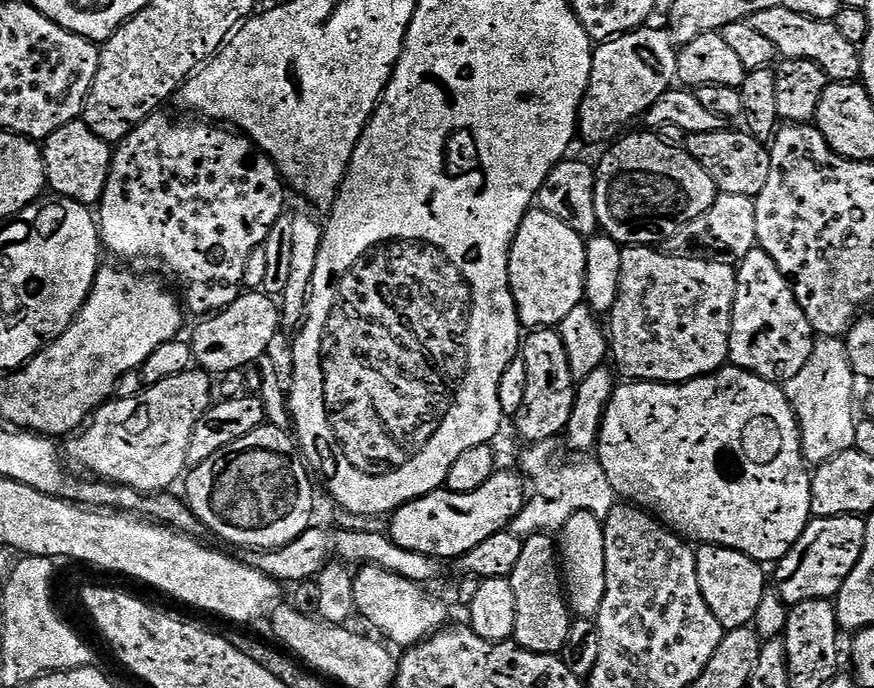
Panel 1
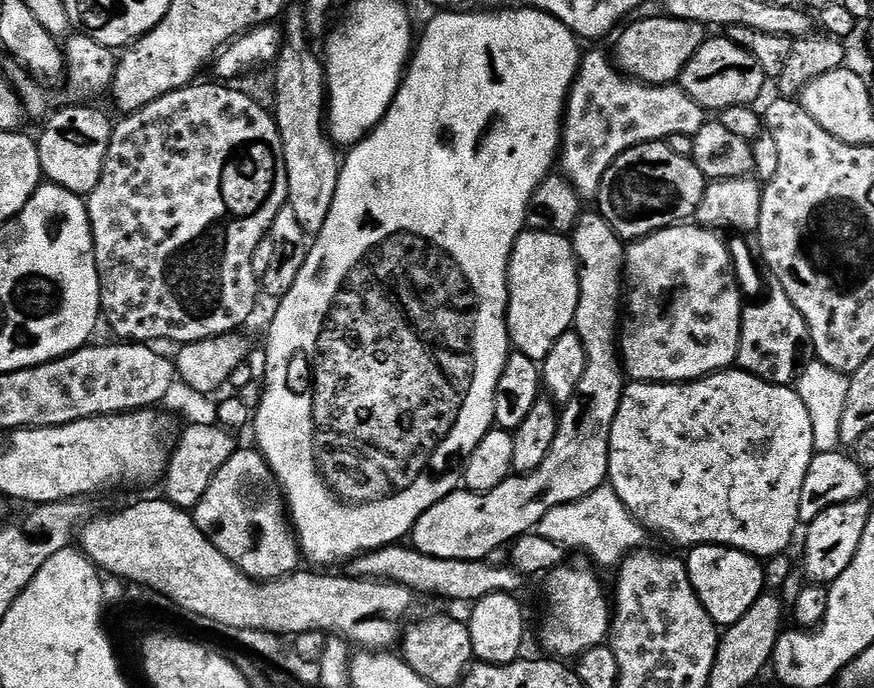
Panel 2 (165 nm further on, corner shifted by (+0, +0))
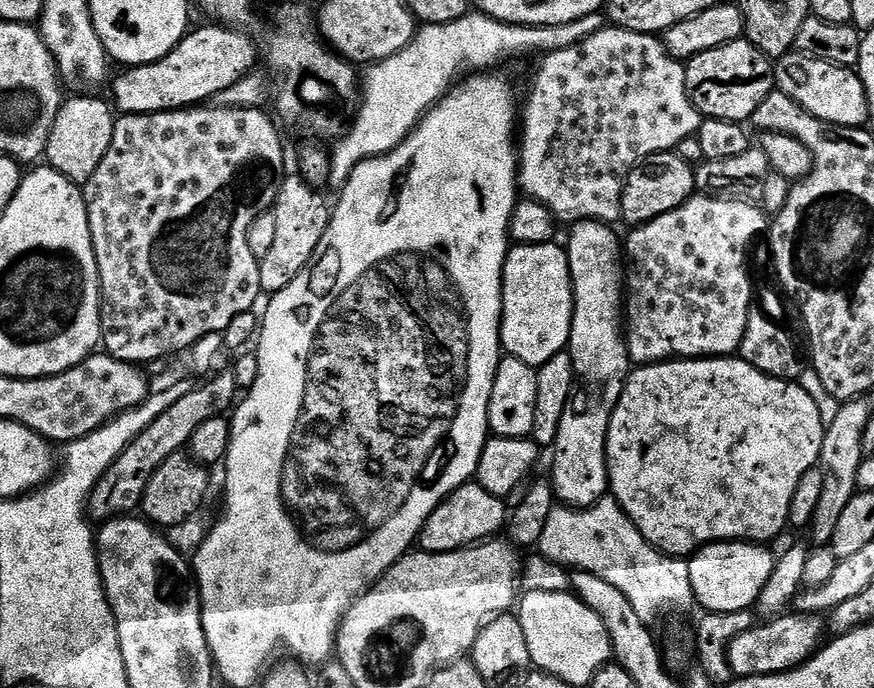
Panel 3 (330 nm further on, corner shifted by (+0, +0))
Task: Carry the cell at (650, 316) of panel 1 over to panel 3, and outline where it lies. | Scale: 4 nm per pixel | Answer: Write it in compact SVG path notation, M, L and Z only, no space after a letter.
M693 194L678 210L662 214L650 222L633 227L626 236L626 343L628 358L633 365L658 364L661 360L677 358L728 358L739 353L740 343L746 334L748 314L753 307L752 276L748 273L748 247L759 232L767 233L770 220L759 203L748 198L725 198L723 196L702 196Z

